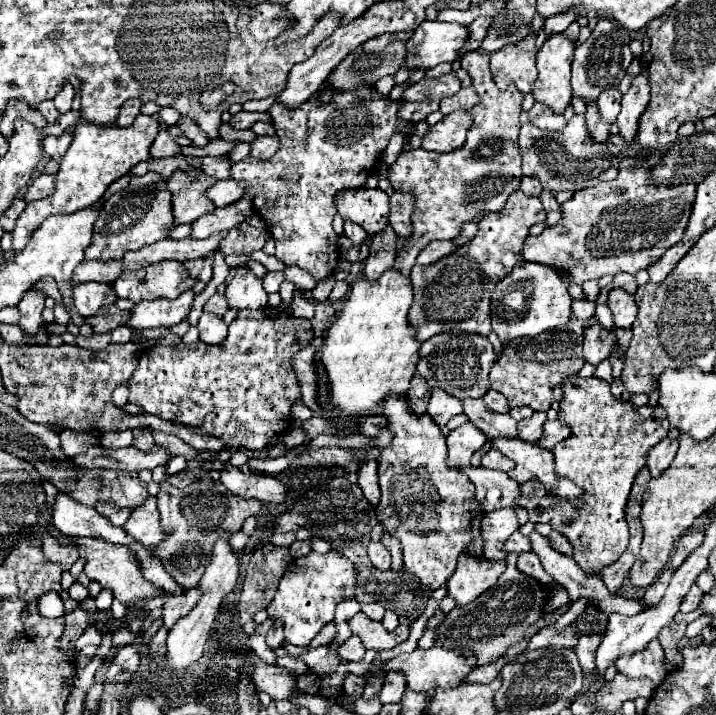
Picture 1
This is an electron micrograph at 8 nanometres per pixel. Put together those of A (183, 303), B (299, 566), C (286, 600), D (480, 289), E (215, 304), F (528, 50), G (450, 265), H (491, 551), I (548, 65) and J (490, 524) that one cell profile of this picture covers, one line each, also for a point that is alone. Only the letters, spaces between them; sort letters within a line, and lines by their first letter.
A
B C
D G
E
F
H J
I

